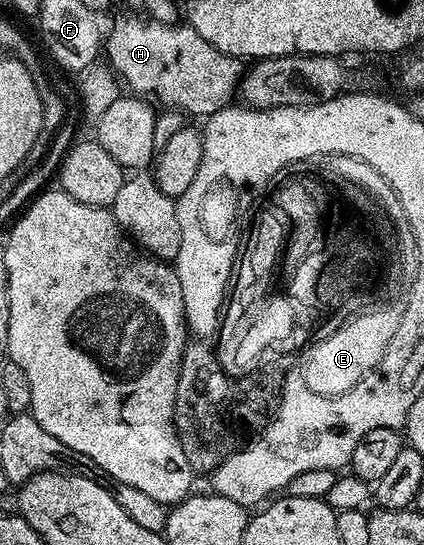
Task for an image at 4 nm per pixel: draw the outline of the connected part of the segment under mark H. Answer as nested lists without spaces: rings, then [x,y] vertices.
[[[120,18],[113,24],[112,31],[109,34],[107,31],[106,34],[106,58],[108,54],[109,62],[107,65],[115,71],[124,86],[125,84],[129,86],[127,89],[133,95],[153,94],[161,102],[161,107],[178,110],[188,116],[214,115],[237,97],[240,80],[246,73],[245,63],[241,59],[214,48],[214,44],[202,40],[202,36],[198,36],[198,32],[190,25],[145,21],[140,18]]]

